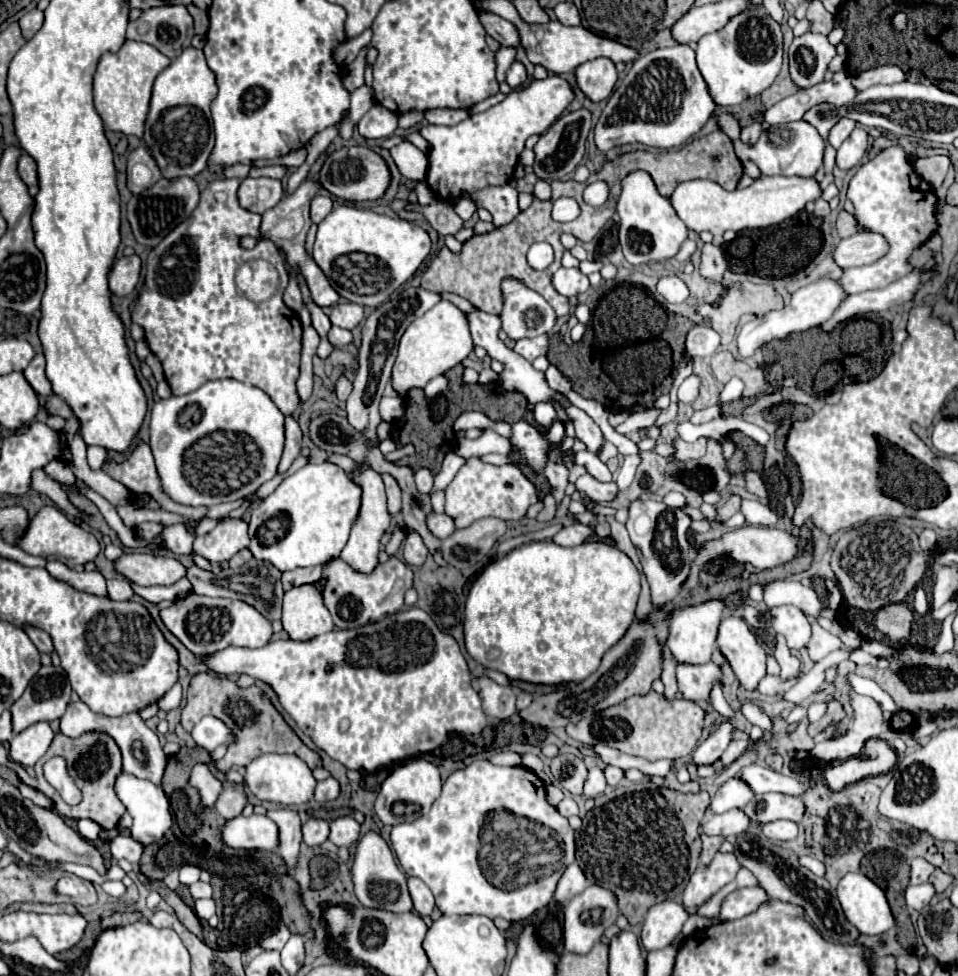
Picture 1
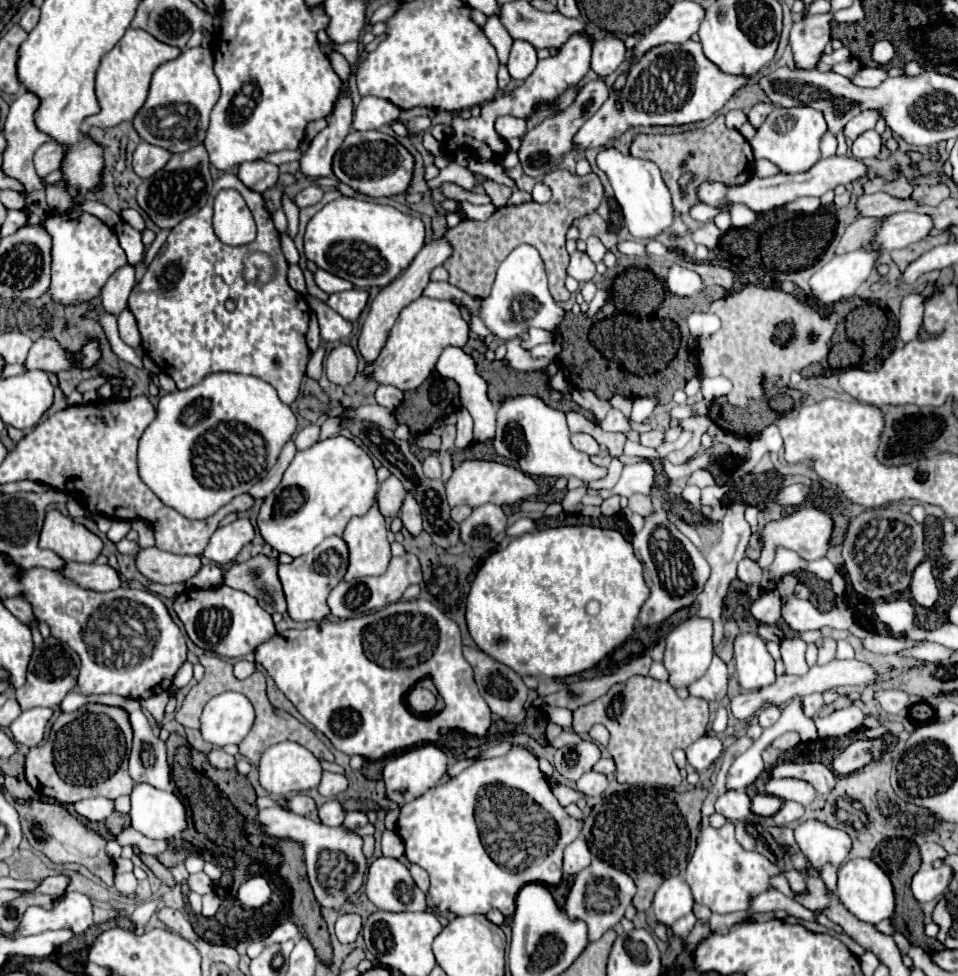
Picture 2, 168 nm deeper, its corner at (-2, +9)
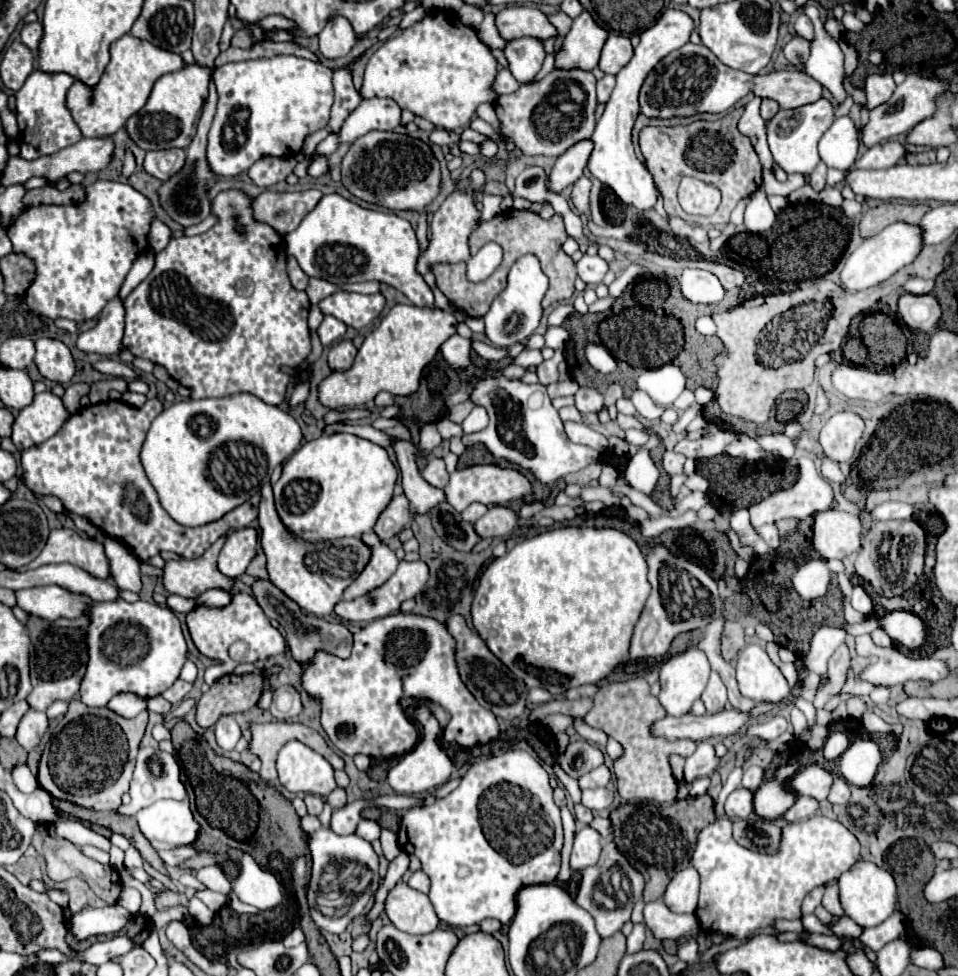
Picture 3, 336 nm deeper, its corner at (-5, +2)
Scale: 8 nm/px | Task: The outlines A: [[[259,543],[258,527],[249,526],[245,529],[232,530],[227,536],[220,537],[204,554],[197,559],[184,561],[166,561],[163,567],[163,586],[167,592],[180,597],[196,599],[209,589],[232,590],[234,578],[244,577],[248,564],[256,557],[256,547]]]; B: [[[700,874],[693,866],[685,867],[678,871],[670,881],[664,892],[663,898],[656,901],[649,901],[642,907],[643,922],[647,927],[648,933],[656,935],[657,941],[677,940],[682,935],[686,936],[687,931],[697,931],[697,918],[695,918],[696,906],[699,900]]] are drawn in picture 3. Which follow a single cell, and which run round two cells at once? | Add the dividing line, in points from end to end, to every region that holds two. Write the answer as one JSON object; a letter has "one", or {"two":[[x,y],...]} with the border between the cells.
{"A":{"two":[[225,536],[224,542],[218,551],[216,565],[224,574],[233,578]]},"B":{"two":[[663,898],[662,901],[673,912],[694,914]]}}

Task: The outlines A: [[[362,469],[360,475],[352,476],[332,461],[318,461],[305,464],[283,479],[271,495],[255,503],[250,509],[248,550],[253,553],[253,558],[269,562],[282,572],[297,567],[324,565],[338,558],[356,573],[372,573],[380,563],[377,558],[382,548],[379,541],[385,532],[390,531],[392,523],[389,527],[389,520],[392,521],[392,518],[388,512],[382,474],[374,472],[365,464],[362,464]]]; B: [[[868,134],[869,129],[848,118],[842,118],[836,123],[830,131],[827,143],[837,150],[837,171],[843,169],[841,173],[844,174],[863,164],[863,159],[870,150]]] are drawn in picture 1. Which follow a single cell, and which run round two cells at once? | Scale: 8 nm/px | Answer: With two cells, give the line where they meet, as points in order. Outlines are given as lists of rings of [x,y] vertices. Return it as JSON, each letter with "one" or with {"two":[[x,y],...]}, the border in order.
{"A":{"two":[[352,476],[351,478],[362,491],[361,501],[357,516],[338,558]]},"B":{"two":[[857,125],[850,135],[835,149]]}}

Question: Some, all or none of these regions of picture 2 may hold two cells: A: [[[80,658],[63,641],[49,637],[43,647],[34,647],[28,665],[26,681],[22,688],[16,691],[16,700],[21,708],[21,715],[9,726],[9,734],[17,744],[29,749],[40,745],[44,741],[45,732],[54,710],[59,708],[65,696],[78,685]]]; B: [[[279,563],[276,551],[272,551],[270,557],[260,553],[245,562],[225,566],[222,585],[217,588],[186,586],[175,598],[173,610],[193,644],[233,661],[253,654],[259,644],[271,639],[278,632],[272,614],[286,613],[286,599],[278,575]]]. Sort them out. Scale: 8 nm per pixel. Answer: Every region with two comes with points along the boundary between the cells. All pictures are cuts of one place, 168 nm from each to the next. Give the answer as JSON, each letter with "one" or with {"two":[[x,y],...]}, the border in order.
{"A":{"two":[[54,709],[51,707],[35,706],[21,711]]},"B":{"two":[[222,585],[228,585],[245,591],[271,614]]}}

